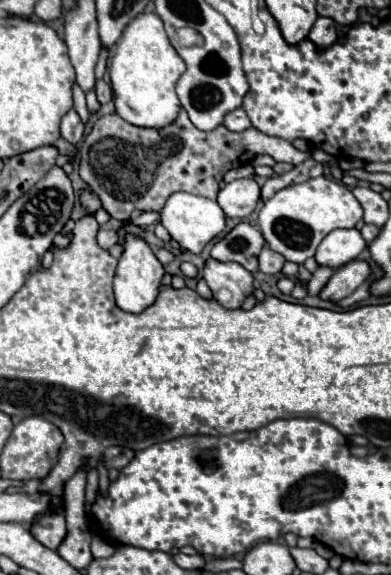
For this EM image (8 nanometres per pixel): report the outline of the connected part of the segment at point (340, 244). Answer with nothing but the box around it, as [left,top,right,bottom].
[314,229,366,269]

